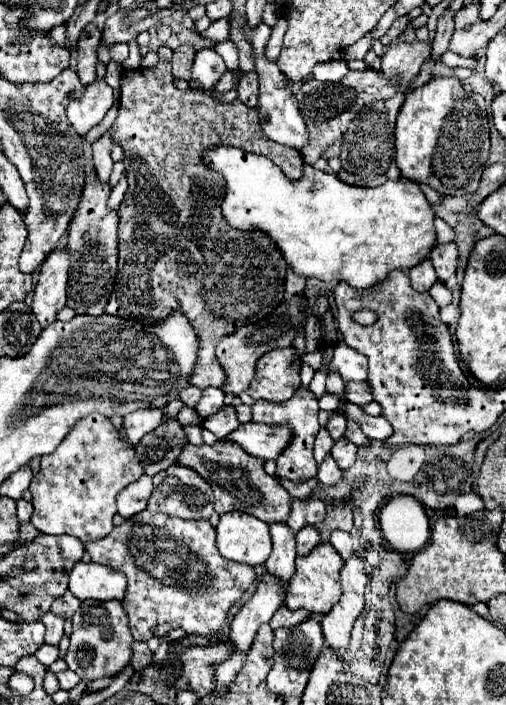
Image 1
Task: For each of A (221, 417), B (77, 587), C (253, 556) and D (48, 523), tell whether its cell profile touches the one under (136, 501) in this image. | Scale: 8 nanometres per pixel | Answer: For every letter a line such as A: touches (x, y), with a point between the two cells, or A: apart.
A: apart
B: apart
C: apart
D: touches (122, 489)

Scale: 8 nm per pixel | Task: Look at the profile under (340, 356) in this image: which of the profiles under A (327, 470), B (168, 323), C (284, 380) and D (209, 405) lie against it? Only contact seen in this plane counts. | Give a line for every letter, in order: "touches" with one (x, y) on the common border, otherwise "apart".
A: apart
B: apart
C: apart
D: apart

